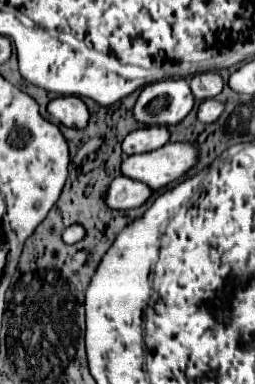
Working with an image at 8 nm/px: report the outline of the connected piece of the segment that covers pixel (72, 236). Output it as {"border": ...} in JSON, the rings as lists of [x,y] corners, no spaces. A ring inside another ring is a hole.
{"border":[[[69,225],[69,227],[63,231],[63,241],[69,243],[69,245],[73,245],[73,243],[81,241],[83,235],[85,235],[85,229],[83,229],[81,225]]]}

